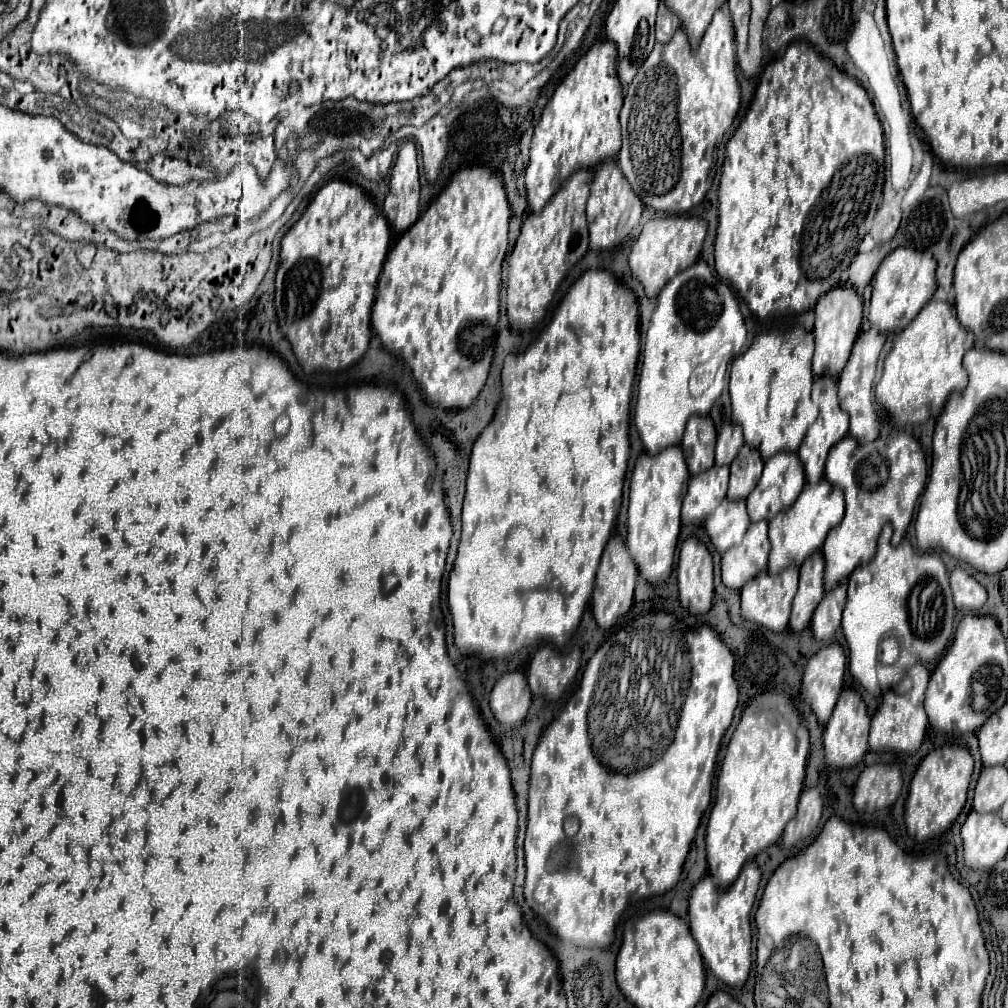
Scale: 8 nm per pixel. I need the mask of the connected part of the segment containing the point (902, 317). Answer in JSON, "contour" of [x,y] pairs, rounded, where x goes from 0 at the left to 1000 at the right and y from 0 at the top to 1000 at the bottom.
{"contour":[[[891,246],[883,250],[867,272],[865,298],[863,298],[863,321],[875,329],[891,329],[907,317],[907,313],[925,298],[929,290],[929,260],[921,248]]]}

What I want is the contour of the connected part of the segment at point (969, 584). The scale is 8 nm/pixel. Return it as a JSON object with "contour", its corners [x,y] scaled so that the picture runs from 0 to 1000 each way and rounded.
{"contour":[[[946,563],[942,567],[942,583],[946,591],[946,601],[956,607],[968,607],[978,597],[978,583],[968,577],[958,565]]]}

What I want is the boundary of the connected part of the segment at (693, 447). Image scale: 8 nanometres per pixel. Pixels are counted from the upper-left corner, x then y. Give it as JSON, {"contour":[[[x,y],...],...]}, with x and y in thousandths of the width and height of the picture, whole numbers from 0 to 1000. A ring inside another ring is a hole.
{"contour":[[[685,413],[675,442],[681,450],[681,460],[687,472],[704,464],[708,460],[710,442],[710,425],[704,413]]]}

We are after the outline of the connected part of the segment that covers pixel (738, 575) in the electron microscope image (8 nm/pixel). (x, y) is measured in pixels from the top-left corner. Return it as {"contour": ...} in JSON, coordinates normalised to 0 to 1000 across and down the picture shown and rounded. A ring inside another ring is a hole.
{"contour":[[[746,518],[738,530],[738,536],[722,544],[716,550],[716,577],[720,583],[734,585],[742,573],[748,573],[754,565],[760,563],[764,550],[762,536],[762,518]]]}

